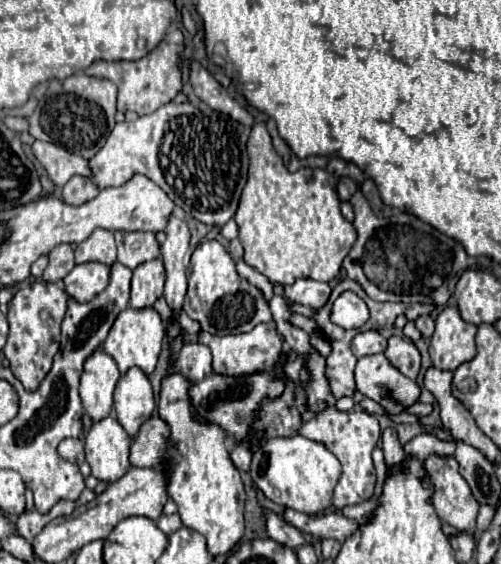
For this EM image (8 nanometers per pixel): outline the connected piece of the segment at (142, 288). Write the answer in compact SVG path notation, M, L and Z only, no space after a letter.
M162 259L146 261L146 265L138 265L132 275L132 297L130 305L136 309L152 307L152 303L162 297L164 291L164 265Z

